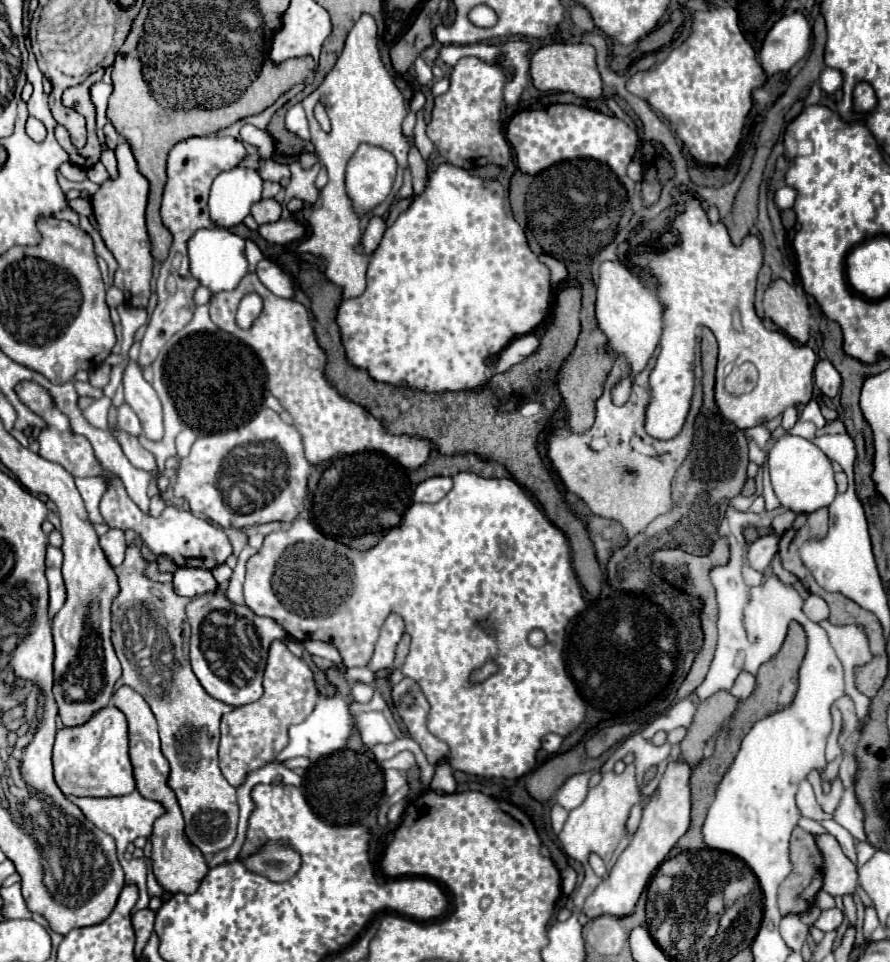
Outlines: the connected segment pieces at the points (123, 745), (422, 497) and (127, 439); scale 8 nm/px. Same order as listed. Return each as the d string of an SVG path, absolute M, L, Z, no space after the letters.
M115 706L97 710L89 722L77 728L61 726L53 746L53 772L57 786L65 796L79 798L111 798L131 794L135 790L135 778L127 748L127 720Z
M443 476L427 478L415 488L413 502L439 502L451 490L451 484L453 484L451 478L443 478Z
M117 430L117 432L113 432L113 434L115 434L115 438L119 440L125 456L129 458L129 462L131 462L133 466L137 466L137 468L141 468L141 470L147 470L147 472L155 472L155 470L157 470L155 456L153 456L149 450L145 450L135 436L129 436L129 434L121 432L121 430Z

